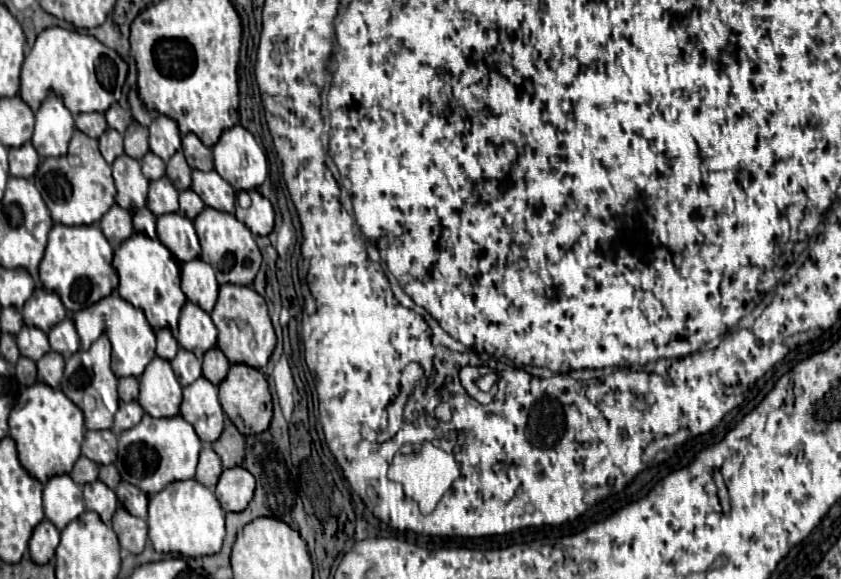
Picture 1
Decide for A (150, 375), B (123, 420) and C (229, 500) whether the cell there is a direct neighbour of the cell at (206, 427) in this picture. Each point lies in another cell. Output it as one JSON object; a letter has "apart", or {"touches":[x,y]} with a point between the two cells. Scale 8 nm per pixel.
{"A":{"touches":[181,400]},"B":"apart","C":"apart"}

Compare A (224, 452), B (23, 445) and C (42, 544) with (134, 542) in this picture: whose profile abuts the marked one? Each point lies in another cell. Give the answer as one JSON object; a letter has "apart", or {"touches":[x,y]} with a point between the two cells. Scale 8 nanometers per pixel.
{"A":"apart","B":"apart","C":"apart"}

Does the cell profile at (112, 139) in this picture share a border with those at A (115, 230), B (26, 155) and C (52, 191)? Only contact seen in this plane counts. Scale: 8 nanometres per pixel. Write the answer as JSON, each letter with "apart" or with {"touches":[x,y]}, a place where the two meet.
{"A":"apart","B":"apart","C":{"touches":[102,154]}}

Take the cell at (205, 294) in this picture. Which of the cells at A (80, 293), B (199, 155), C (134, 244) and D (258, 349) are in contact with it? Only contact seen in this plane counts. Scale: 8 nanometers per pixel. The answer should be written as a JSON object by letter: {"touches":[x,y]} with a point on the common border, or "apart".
{"A":"apart","B":"apart","C":{"touches":[180,282]},"D":{"touches":[217,298]}}

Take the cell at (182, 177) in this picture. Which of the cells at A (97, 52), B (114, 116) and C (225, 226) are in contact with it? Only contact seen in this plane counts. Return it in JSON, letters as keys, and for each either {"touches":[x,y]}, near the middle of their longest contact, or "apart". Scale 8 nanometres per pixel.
{"A":"apart","B":"apart","C":"apart"}

